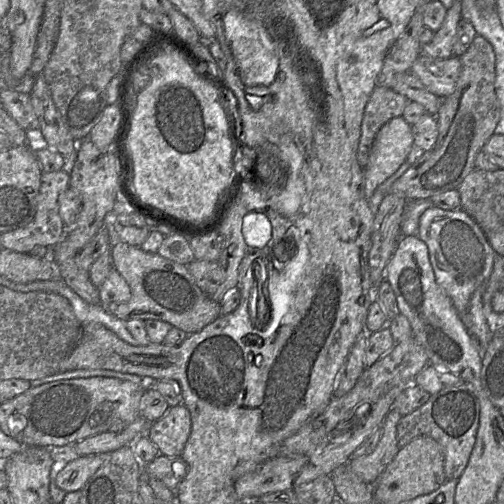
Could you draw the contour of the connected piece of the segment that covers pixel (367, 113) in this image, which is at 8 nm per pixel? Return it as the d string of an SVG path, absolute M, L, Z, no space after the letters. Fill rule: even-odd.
M376 85L365 106L357 158L364 169L379 130L392 118L402 116L410 101L392 88Z

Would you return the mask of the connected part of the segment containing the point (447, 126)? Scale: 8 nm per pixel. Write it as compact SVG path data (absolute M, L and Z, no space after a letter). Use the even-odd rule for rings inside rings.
M482 36L474 37L469 48L459 57L461 68L455 91L443 98L436 115L438 138L434 147L425 153L390 188L391 193L401 194L408 201L430 199L432 196L457 189L463 180L474 170L477 153L494 134L500 120L500 106L495 93L495 53L492 45Z

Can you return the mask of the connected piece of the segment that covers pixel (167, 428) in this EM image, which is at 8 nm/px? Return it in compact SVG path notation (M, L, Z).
M183 404L169 409L165 416L151 423L145 435L155 444L161 455L180 456L191 433L191 414Z

